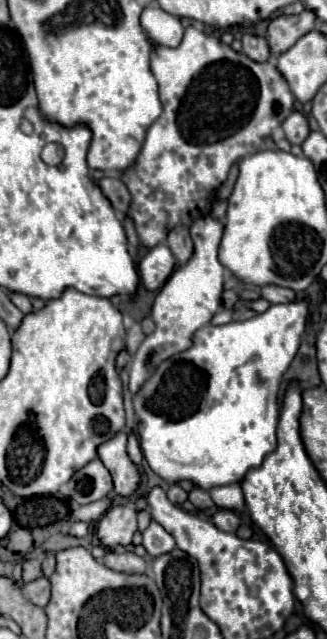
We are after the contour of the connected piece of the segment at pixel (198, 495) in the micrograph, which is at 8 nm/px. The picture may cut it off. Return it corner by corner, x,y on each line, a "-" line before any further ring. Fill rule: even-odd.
201,488
191,490
191,492
189,492
189,500
193,502
193,506
195,506
197,510
209,510
209,508
213,508
213,500
211,500
209,492
205,492
205,490
201,490

